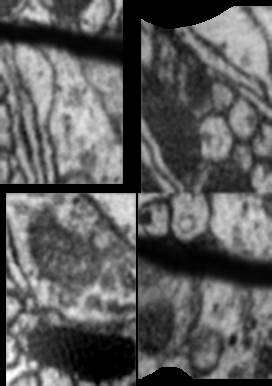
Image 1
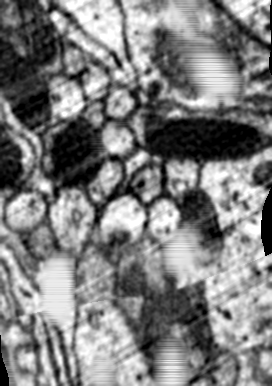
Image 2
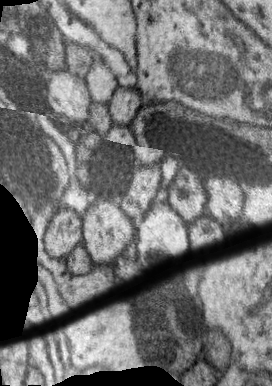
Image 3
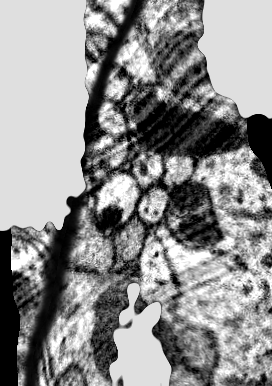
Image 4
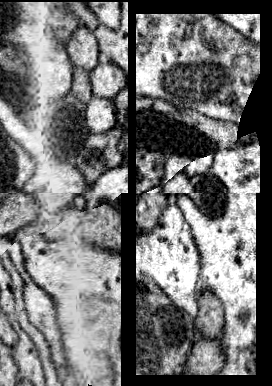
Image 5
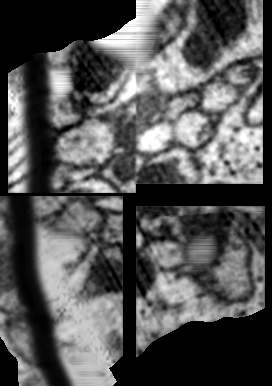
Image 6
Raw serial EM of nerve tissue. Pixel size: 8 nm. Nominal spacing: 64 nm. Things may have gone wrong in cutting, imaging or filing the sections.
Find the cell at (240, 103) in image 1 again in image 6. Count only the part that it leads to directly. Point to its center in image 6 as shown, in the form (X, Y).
(213, 98)

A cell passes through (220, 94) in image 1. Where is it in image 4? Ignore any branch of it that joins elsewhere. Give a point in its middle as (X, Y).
(96, 46)

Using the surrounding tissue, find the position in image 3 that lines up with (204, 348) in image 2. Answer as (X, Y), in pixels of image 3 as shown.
(196, 331)

